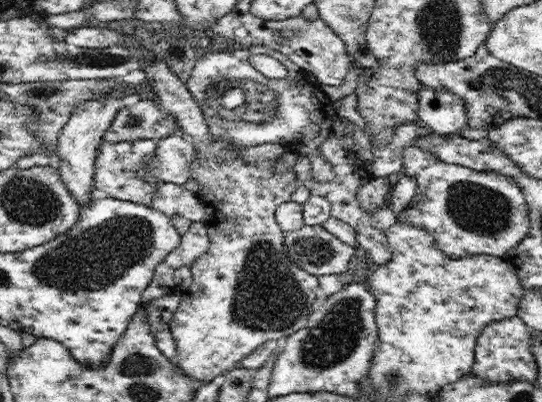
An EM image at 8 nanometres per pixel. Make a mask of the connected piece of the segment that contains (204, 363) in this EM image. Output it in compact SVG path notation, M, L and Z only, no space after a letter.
M155 56L143 70L146 72L145 80L156 93L160 107L176 117L183 135L196 151L196 158L190 163L191 178L199 183L199 193L196 196L206 209L204 224L208 229L210 246L190 265L192 283L172 315L169 329L177 344L177 361L174 362L179 372L191 377L196 385L205 384L218 375L232 371L263 343L286 338L305 327L310 314L309 307L317 296L319 282L316 275L299 268L287 256L283 244L284 232L276 220L278 205L289 200L297 189L294 166L284 172L275 172L275 160L245 162L239 152L241 147L231 145L228 141L214 140L205 114L199 109L195 97L185 82L167 67L165 60Z

